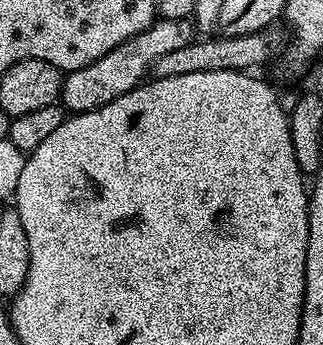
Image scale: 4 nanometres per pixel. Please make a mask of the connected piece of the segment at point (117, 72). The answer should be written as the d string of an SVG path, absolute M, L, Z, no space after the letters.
M158 18L147 30L127 38L127 42L103 54L103 58L91 62L91 66L83 66L79 70L68 73L61 86L60 103L73 114L101 108L107 102L111 102L117 96L127 94L132 88L142 83L150 75L153 64L159 62L159 58L163 58L163 54L171 54L174 50L180 50L181 47L190 44L194 38L195 25L192 19L163 20Z

